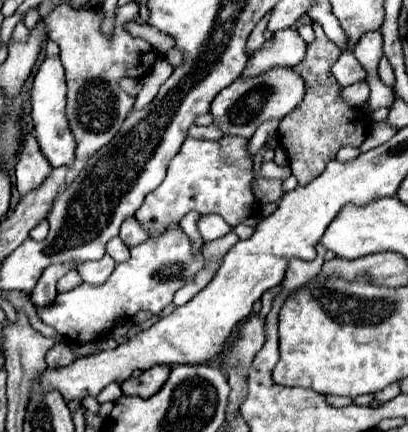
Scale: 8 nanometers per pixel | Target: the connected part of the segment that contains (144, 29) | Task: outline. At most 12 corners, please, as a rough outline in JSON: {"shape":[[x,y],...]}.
{"shape":[[130,24],[134,36],[148,40],[164,56],[174,38],[150,24]]}

